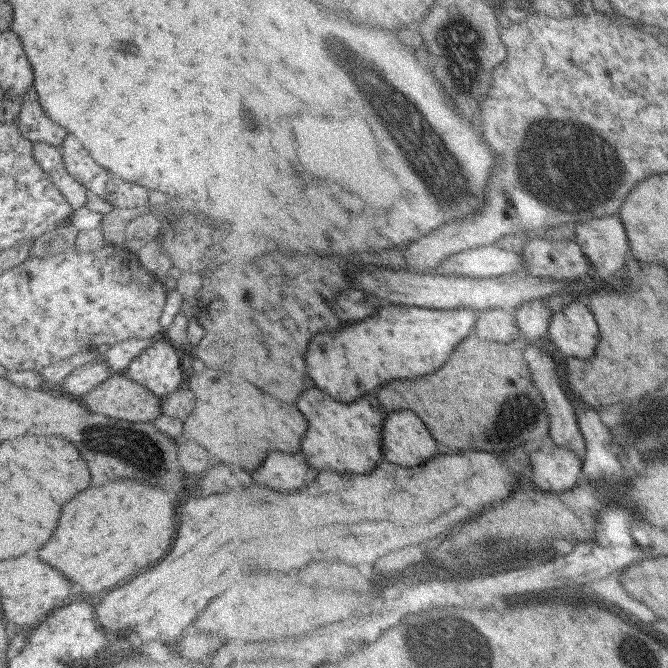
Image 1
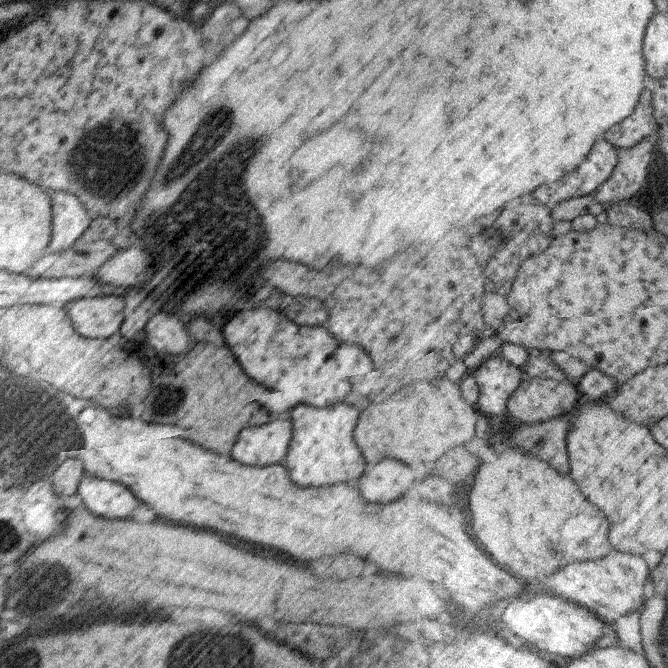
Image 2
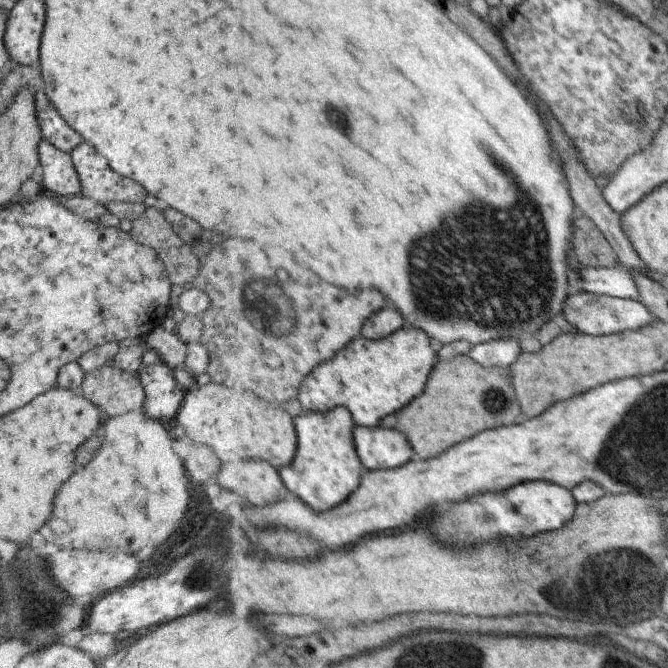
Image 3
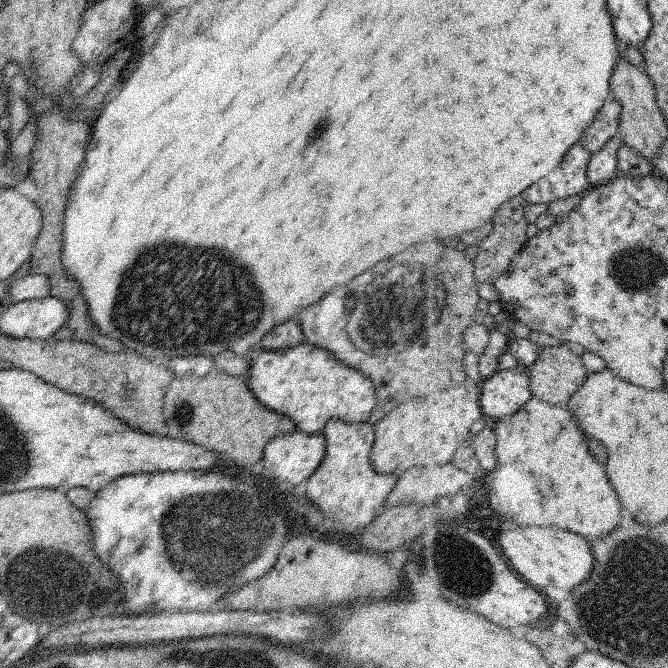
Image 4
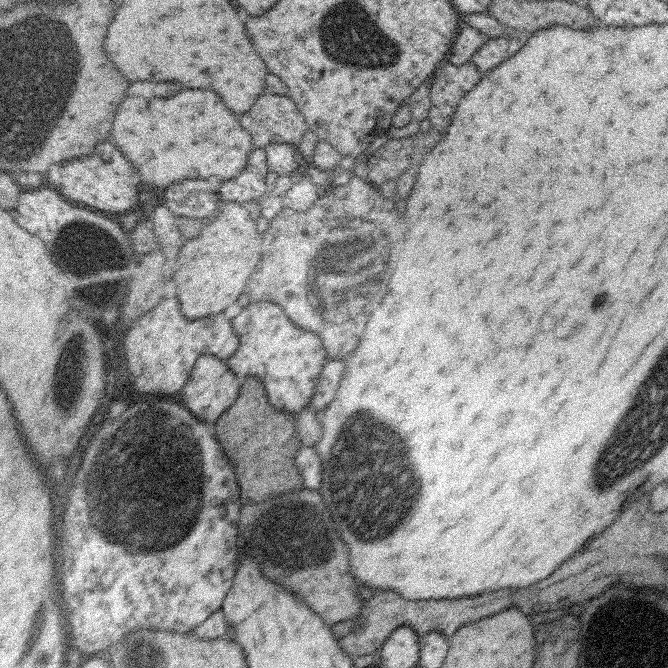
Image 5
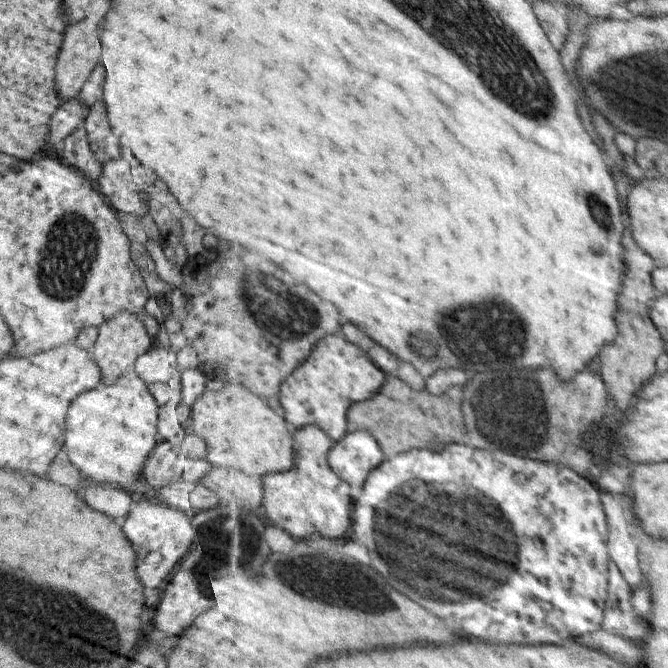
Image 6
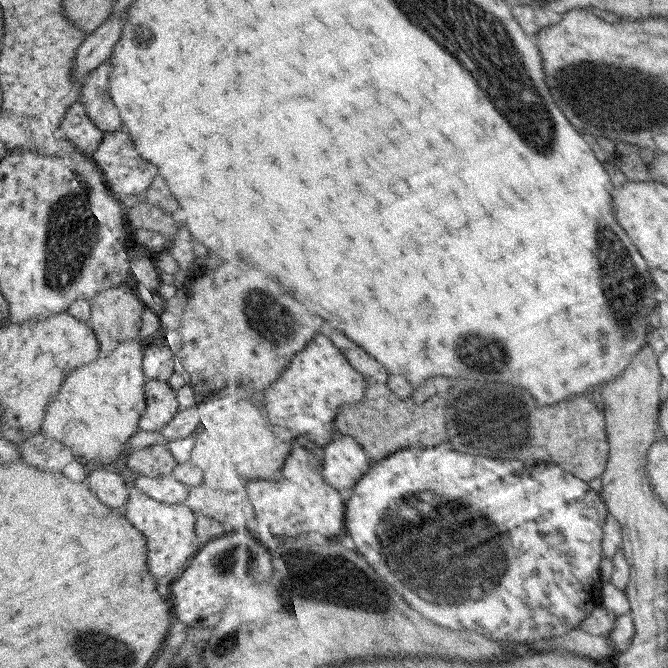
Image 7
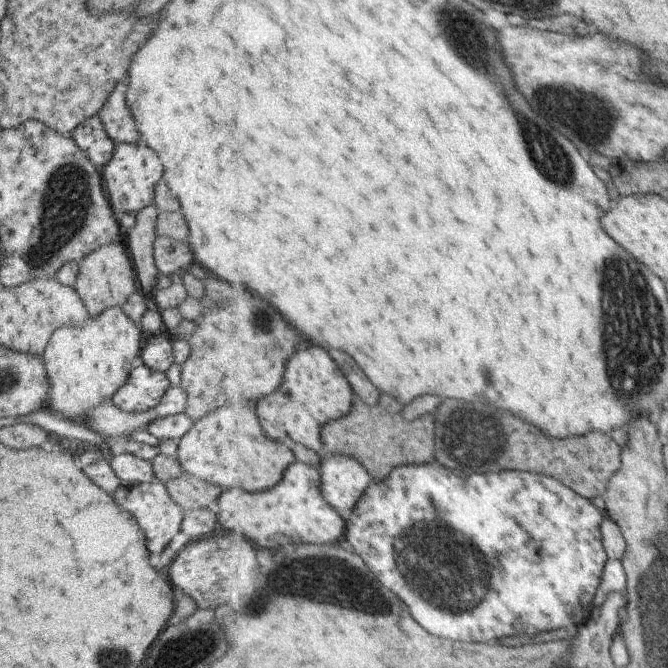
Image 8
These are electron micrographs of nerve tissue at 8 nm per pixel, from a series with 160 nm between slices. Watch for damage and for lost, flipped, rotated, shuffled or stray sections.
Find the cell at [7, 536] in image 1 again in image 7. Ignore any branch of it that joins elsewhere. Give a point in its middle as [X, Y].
[23, 364]

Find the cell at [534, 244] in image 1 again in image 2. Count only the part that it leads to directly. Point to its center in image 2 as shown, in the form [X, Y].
[81, 260]

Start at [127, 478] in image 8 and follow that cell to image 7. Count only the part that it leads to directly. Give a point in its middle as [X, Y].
[168, 490]

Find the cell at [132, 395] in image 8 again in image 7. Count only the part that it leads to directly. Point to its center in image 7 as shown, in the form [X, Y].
[162, 405]

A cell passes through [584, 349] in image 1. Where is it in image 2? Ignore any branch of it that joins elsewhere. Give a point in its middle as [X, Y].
[98, 318]

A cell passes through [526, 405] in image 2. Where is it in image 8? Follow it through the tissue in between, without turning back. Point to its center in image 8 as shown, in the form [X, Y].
[105, 278]

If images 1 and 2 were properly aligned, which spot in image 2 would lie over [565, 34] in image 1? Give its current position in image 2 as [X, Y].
[115, 32]

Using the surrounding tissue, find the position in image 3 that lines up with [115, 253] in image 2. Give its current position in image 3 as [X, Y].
[565, 255]

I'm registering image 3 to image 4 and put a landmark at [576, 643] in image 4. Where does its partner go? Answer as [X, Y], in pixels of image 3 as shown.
[91, 643]

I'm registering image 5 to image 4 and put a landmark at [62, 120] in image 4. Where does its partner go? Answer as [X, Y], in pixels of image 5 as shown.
[592, 563]

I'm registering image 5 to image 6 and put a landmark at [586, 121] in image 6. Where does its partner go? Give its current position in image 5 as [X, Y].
[577, 550]

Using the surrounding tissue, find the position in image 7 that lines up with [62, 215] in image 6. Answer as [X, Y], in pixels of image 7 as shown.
[64, 213]

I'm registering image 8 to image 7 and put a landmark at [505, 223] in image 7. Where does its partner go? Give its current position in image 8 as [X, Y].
[510, 233]

